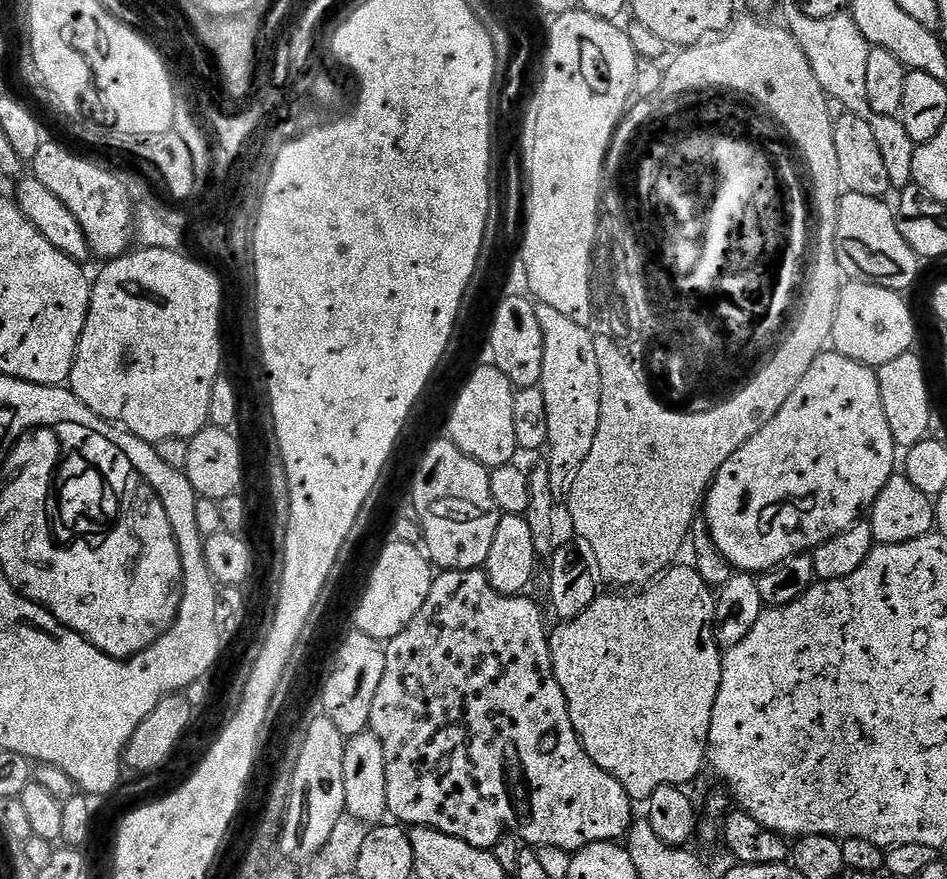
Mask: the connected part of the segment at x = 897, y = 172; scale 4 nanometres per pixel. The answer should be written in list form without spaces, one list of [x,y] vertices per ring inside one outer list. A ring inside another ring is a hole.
[[[792,2],[784,8],[786,27],[792,36],[802,46],[806,58],[810,62],[810,70],[814,70],[814,78],[818,78],[818,86],[822,86],[824,95],[841,104],[841,109],[853,112],[858,118],[870,125],[886,170],[890,174],[892,188],[903,190],[913,183],[914,154],[918,145],[906,134],[906,126],[895,116],[874,114],[870,110],[870,102],[866,99],[866,65],[870,59],[872,45],[858,30],[854,18],[847,11],[842,11],[830,18],[810,18],[799,3]]]

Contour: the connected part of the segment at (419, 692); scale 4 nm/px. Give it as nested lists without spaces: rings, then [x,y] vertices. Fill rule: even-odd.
[[[483,568],[453,572],[444,570],[433,579],[430,594],[426,594],[422,610],[410,618],[410,626],[406,626],[402,634],[384,644],[386,674],[382,674],[378,694],[374,694],[374,706],[370,706],[368,727],[378,742],[382,742],[382,758],[386,758],[386,802],[388,816],[393,821],[404,826],[433,828],[435,832],[453,836],[475,848],[489,850],[495,849],[496,843],[509,829],[525,845],[561,848],[573,854],[588,844],[620,842],[627,837],[634,819],[634,801],[613,776],[606,774],[606,770],[602,770],[588,757],[580,745],[574,722],[570,722],[564,691],[562,686],[558,686],[558,678],[554,678],[549,635],[549,629],[544,629],[544,616],[540,613],[539,606],[528,594],[507,596],[494,590],[494,586],[490,586],[488,573]]]

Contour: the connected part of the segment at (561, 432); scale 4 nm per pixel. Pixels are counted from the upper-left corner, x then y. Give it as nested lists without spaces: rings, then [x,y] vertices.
[[[537,303],[536,313],[544,347],[542,378],[538,387],[546,402],[546,467],[550,474],[550,490],[554,490],[558,498],[566,498],[574,486],[574,478],[582,462],[586,462],[586,454],[590,454],[594,447],[594,434],[598,434],[602,378],[598,374],[598,354],[594,354],[593,333],[585,325],[570,322],[570,318],[566,318],[566,314],[558,314],[554,306]]]

